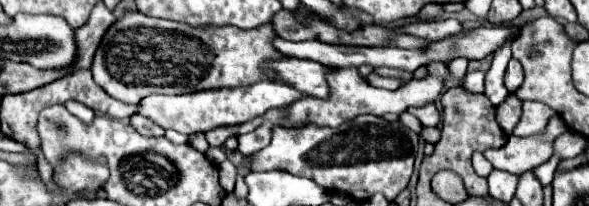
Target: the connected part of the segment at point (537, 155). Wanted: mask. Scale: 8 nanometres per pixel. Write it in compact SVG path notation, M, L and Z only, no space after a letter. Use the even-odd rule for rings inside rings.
M559 114L549 118L547 130L543 136L529 136L521 138L509 136L507 144L497 150L485 150L485 158L493 164L493 168L507 170L511 174L523 174L527 170L533 170L535 166L547 162L553 156L553 138L563 134L567 130L563 118Z

